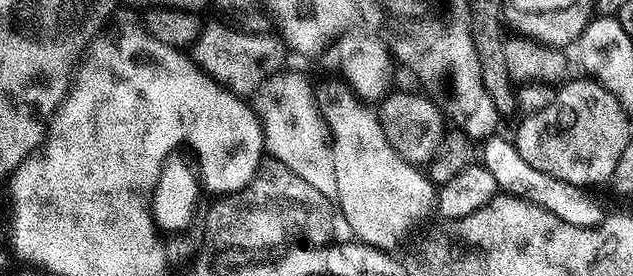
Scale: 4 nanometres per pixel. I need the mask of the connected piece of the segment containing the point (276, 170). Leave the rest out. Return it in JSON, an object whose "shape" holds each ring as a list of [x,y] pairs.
{"shape":[[[273,159],[260,164],[259,173],[241,192],[232,192],[214,201],[216,204],[206,209],[204,213],[205,227],[210,244],[217,250],[236,248],[239,252],[271,252],[274,248],[282,249],[292,242],[310,242],[319,246],[332,239],[331,222],[333,219],[333,204],[309,186],[309,182],[301,182],[293,170]]]}

